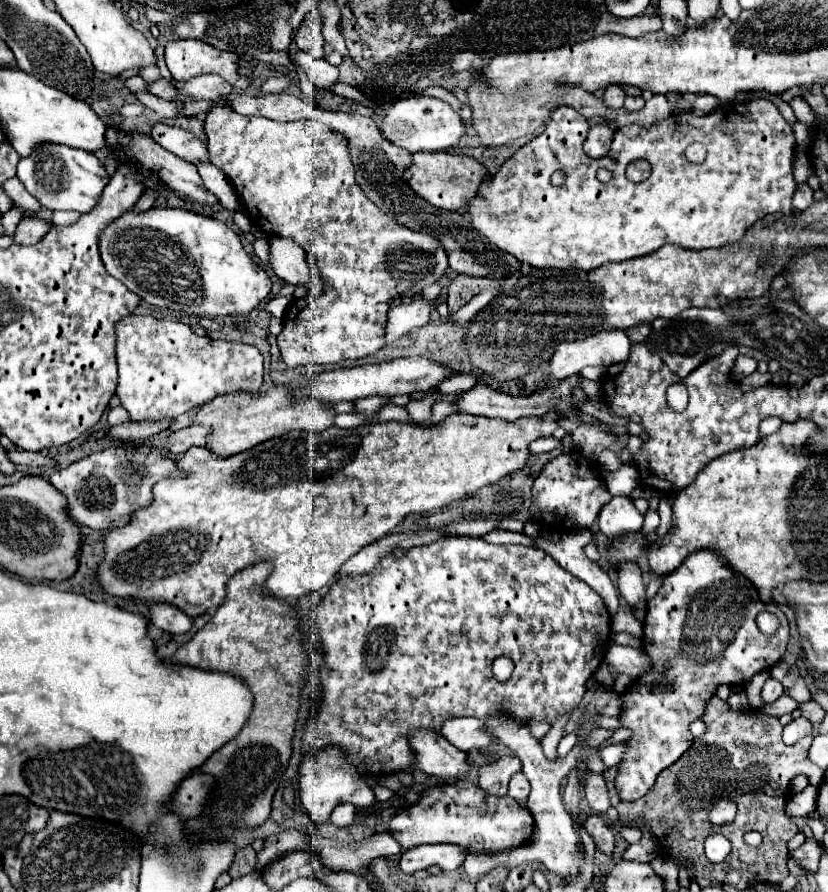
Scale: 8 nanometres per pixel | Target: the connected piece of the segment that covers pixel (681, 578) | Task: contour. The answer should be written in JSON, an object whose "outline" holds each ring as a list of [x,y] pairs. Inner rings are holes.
{"outline":[[[711,550],[691,554],[677,572],[663,578],[657,596],[647,602],[643,650],[651,658],[651,670],[621,694],[619,722],[633,732],[625,742],[627,752],[615,778],[621,800],[643,798],[659,772],[691,748],[689,724],[701,716],[705,700],[719,684],[745,686],[753,674],[775,666],[787,648],[787,616],[775,610],[779,628],[775,634],[763,634],[757,626],[757,614],[767,610],[767,604],[759,600],[745,576],[721,562]]]}

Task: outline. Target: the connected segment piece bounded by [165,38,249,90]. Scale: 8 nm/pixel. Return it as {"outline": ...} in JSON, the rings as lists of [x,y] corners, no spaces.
{"outline":[[[169,40],[165,44],[165,62],[171,76],[181,84],[197,74],[219,74],[237,90],[249,86],[249,78],[237,72],[237,54],[217,50],[201,40]]]}

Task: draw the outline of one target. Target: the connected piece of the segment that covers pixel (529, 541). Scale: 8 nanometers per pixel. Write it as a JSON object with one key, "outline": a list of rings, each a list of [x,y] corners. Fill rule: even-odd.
{"outline":[[[493,530],[487,536],[483,536],[485,542],[493,544],[523,544],[523,546],[537,546],[533,538],[521,534],[521,532],[503,532],[503,530]]]}

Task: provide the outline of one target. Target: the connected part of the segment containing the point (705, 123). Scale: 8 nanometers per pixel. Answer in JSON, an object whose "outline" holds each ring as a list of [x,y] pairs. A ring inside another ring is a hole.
{"outline":[[[745,100],[745,102],[729,102],[729,104],[721,104],[715,112],[711,114],[705,114],[705,116],[697,116],[695,112],[673,112],[667,120],[663,120],[661,124],[651,124],[649,128],[641,128],[639,124],[629,124],[625,128],[619,128],[615,132],[615,138],[613,138],[613,148],[607,156],[603,156],[601,160],[591,160],[589,156],[585,156],[583,152],[583,140],[585,140],[585,134],[587,134],[587,120],[585,116],[581,116],[575,108],[569,108],[569,106],[559,106],[551,120],[549,120],[549,126],[545,128],[545,132],[537,138],[533,138],[529,144],[521,146],[511,158],[507,158],[503,162],[503,166],[499,168],[499,174],[493,176],[493,178],[487,178],[481,182],[481,188],[477,190],[477,196],[473,198],[473,202],[467,204],[467,212],[471,214],[471,220],[473,220],[473,228],[479,230],[483,236],[487,236],[499,250],[503,252],[509,252],[513,254],[519,262],[525,262],[525,264],[531,264],[535,268],[559,268],[559,270],[567,270],[567,268],[575,268],[575,270],[583,270],[583,272],[589,272],[589,270],[595,270],[607,262],[623,262],[623,260],[631,260],[631,258],[637,258],[637,256],[643,256],[643,254],[651,254],[655,250],[659,250],[663,244],[677,244],[677,246],[683,246],[683,248],[689,248],[689,250],[703,250],[703,248],[719,248],[719,246],[725,246],[725,244],[733,244],[733,242],[739,242],[745,232],[759,220],[763,220],[765,216],[769,214],[785,214],[785,216],[791,216],[793,214],[793,192],[797,190],[797,182],[793,178],[793,168],[795,168],[795,148],[797,148],[797,140],[795,140],[795,134],[791,130],[791,126],[783,120],[783,116],[779,114],[777,106],[771,102],[771,100]],[[691,142],[703,142],[707,146],[707,160],[703,164],[691,164],[687,158],[685,158],[685,148],[691,144]],[[633,160],[647,160],[651,164],[651,176],[641,182],[641,184],[635,184],[631,180],[627,180],[625,176],[625,168],[627,168],[627,162],[633,162]],[[599,168],[607,168],[613,172],[613,180],[609,180],[607,184],[599,182],[595,178],[597,170]],[[557,170],[563,170],[565,172],[565,182],[561,186],[553,186],[551,184],[551,174],[557,172]]]}

